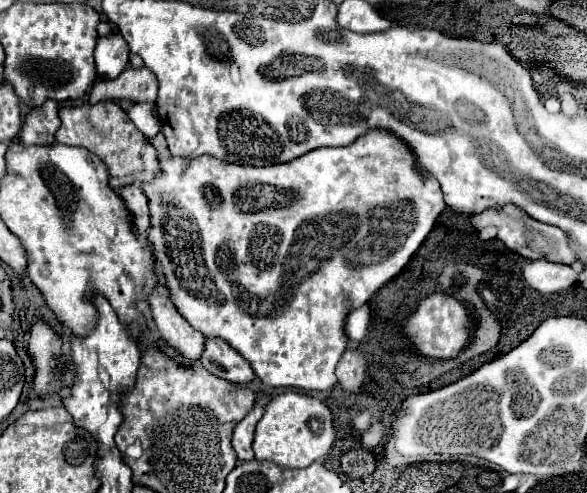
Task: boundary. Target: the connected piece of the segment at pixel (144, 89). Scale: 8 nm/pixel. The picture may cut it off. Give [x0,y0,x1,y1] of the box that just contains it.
[90,68,158,104]

